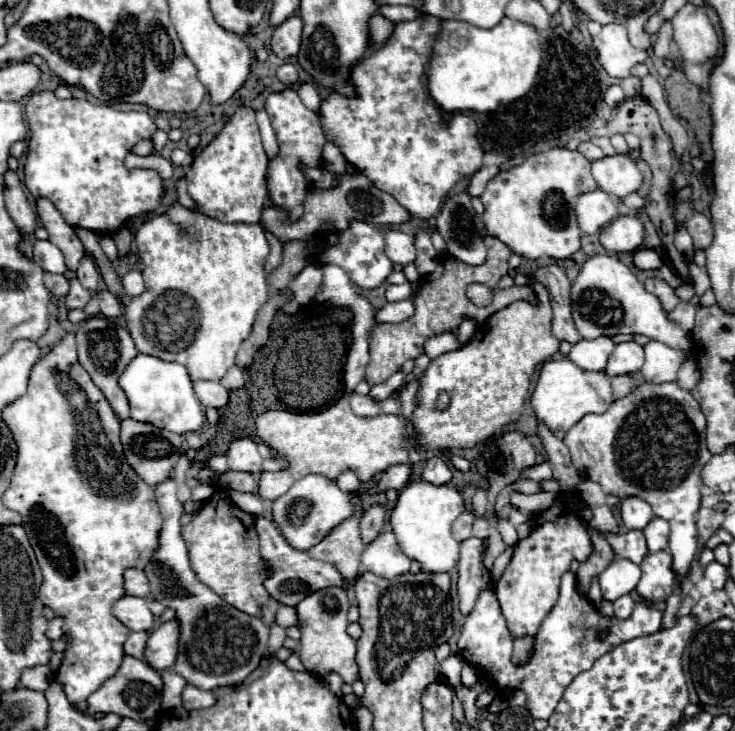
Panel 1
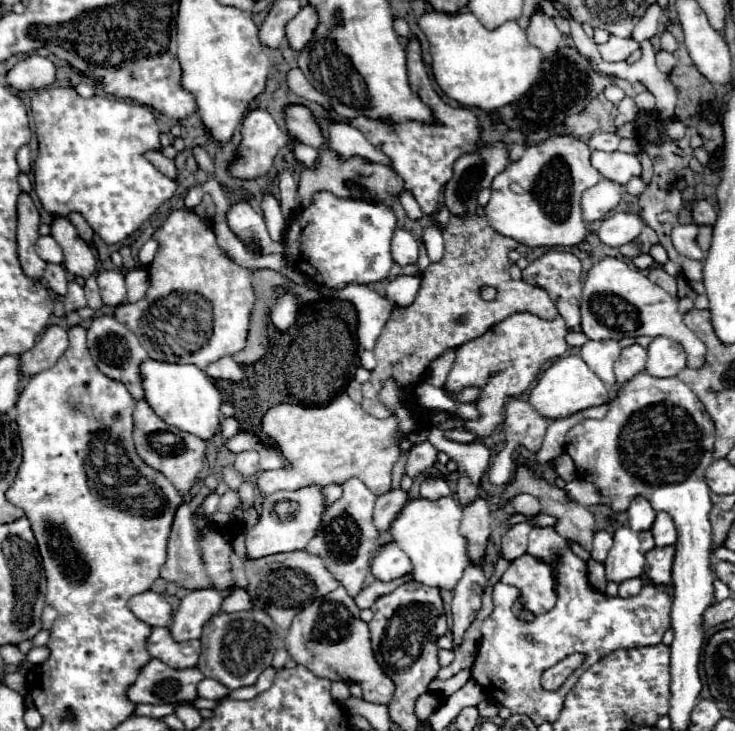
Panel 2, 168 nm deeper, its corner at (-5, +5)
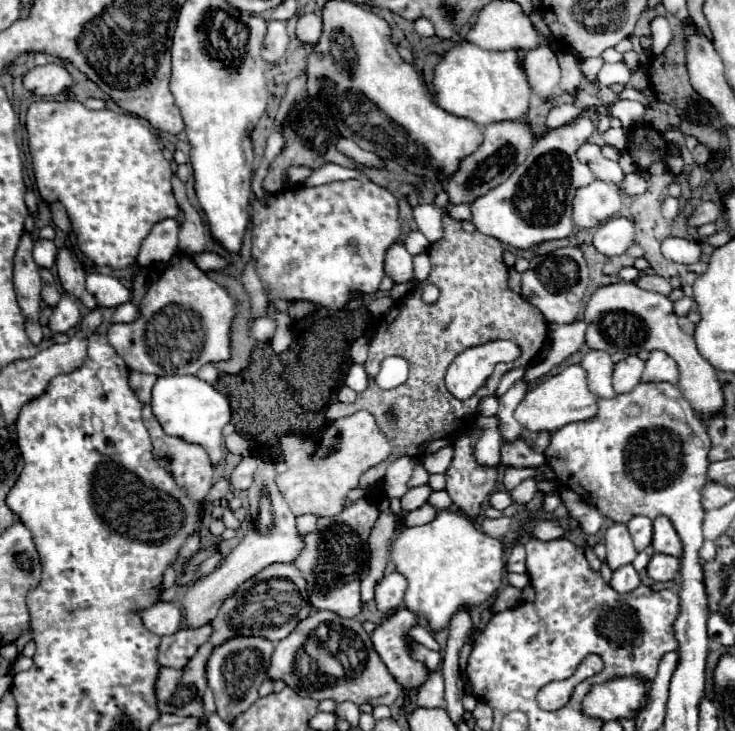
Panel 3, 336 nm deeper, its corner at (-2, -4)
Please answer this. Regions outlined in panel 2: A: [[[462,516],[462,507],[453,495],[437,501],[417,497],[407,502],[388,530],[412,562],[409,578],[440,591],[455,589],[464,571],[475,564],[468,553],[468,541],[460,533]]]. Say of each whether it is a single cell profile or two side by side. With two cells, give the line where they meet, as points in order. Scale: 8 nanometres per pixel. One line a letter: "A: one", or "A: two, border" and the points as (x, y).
A: one

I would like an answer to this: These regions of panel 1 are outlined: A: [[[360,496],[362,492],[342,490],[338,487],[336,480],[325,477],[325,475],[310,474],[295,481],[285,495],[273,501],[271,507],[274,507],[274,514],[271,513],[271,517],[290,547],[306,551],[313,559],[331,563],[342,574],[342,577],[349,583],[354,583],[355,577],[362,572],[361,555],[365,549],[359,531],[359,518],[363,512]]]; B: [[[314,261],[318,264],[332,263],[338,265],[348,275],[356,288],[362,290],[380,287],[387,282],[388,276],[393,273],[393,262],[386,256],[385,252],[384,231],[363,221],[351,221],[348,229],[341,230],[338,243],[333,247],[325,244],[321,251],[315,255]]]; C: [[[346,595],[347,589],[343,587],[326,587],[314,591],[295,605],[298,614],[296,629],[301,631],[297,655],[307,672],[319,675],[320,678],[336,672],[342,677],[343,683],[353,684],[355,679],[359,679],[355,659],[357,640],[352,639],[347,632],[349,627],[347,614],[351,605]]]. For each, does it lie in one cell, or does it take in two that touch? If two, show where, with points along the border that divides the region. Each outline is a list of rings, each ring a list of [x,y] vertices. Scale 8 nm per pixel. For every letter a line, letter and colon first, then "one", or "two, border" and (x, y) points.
A: two, border (359, 497), (356, 495), (352, 500), (356, 506), (356, 511), (306, 551)
B: one
C: one

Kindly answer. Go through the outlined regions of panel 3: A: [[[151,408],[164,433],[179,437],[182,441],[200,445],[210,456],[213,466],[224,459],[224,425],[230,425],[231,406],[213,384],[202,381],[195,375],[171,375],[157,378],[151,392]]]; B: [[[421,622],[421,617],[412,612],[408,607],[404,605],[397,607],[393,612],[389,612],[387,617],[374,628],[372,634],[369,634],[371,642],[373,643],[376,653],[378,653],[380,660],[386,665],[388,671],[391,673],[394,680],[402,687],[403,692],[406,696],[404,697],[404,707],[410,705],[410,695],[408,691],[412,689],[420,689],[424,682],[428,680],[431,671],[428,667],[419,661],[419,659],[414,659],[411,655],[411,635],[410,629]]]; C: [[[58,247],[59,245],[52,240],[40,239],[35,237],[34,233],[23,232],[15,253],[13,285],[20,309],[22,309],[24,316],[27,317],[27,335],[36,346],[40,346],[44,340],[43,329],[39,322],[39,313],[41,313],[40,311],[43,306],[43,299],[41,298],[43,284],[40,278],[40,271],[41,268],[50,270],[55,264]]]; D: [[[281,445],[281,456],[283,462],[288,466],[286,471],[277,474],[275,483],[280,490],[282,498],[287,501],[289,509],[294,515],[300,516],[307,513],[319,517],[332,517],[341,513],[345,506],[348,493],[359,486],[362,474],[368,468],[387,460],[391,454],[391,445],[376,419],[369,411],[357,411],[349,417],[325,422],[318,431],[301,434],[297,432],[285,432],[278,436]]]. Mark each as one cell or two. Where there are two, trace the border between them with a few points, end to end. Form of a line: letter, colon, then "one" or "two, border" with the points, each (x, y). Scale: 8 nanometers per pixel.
A: one
B: one
C: two, border (36, 237), (32, 247), (32, 258), (40, 268)
D: one

